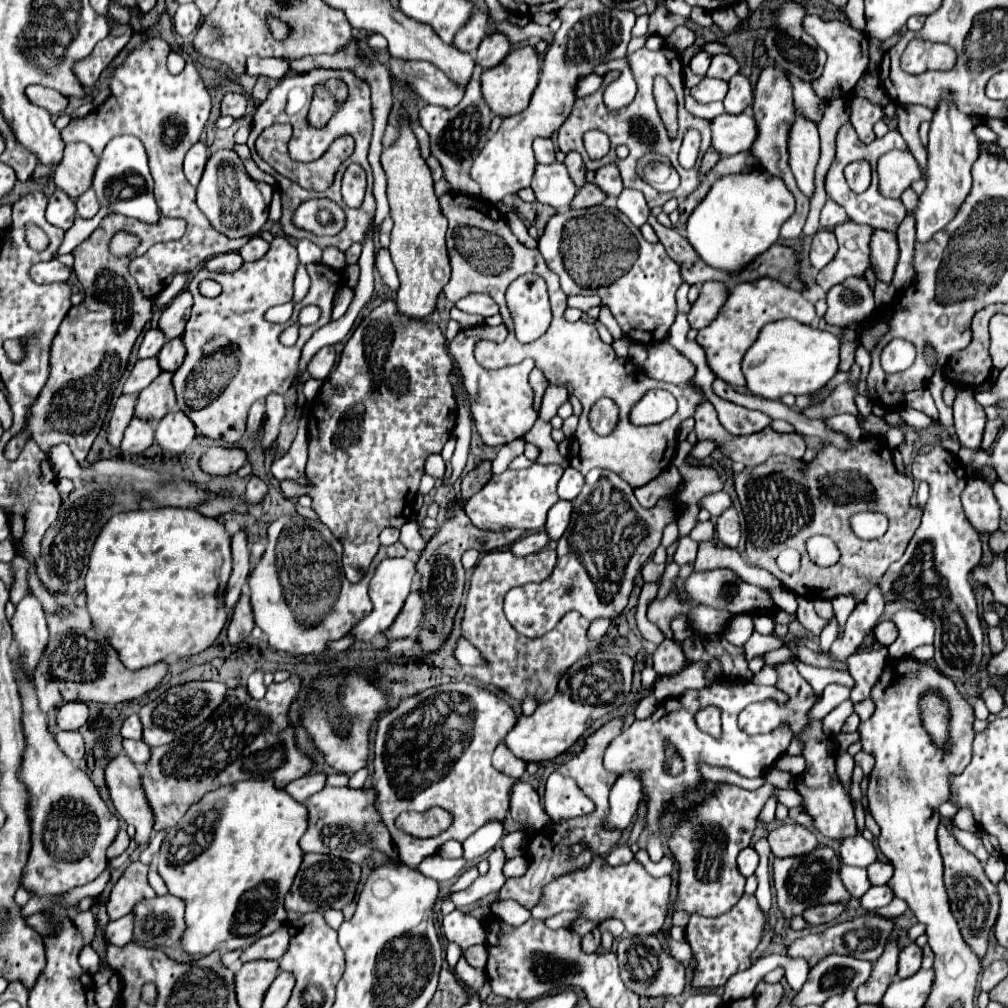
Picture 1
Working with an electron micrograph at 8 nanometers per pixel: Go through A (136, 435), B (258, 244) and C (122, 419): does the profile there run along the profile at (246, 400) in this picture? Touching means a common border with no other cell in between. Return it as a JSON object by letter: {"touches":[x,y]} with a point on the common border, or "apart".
{"A":"apart","B":{"touches":[260,257]},"C":"apart"}

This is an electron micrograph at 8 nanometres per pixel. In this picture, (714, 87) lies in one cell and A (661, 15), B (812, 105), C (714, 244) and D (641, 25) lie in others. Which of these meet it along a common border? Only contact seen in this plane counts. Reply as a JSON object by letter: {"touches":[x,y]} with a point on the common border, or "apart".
{"A":"apart","B":"apart","C":"apart","D":"apart"}

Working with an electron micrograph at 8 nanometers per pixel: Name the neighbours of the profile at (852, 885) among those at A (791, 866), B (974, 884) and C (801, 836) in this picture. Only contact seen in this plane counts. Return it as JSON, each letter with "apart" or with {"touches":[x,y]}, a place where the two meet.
{"A":{"touches":[842,881]},"B":"apart","C":"apart"}

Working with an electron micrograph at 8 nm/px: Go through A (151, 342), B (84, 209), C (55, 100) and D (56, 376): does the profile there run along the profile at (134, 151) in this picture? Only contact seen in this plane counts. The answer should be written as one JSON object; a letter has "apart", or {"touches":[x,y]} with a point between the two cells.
{"A":"apart","B":{"touches":[96,197]},"C":"apart","D":{"touches":[135,218]}}

